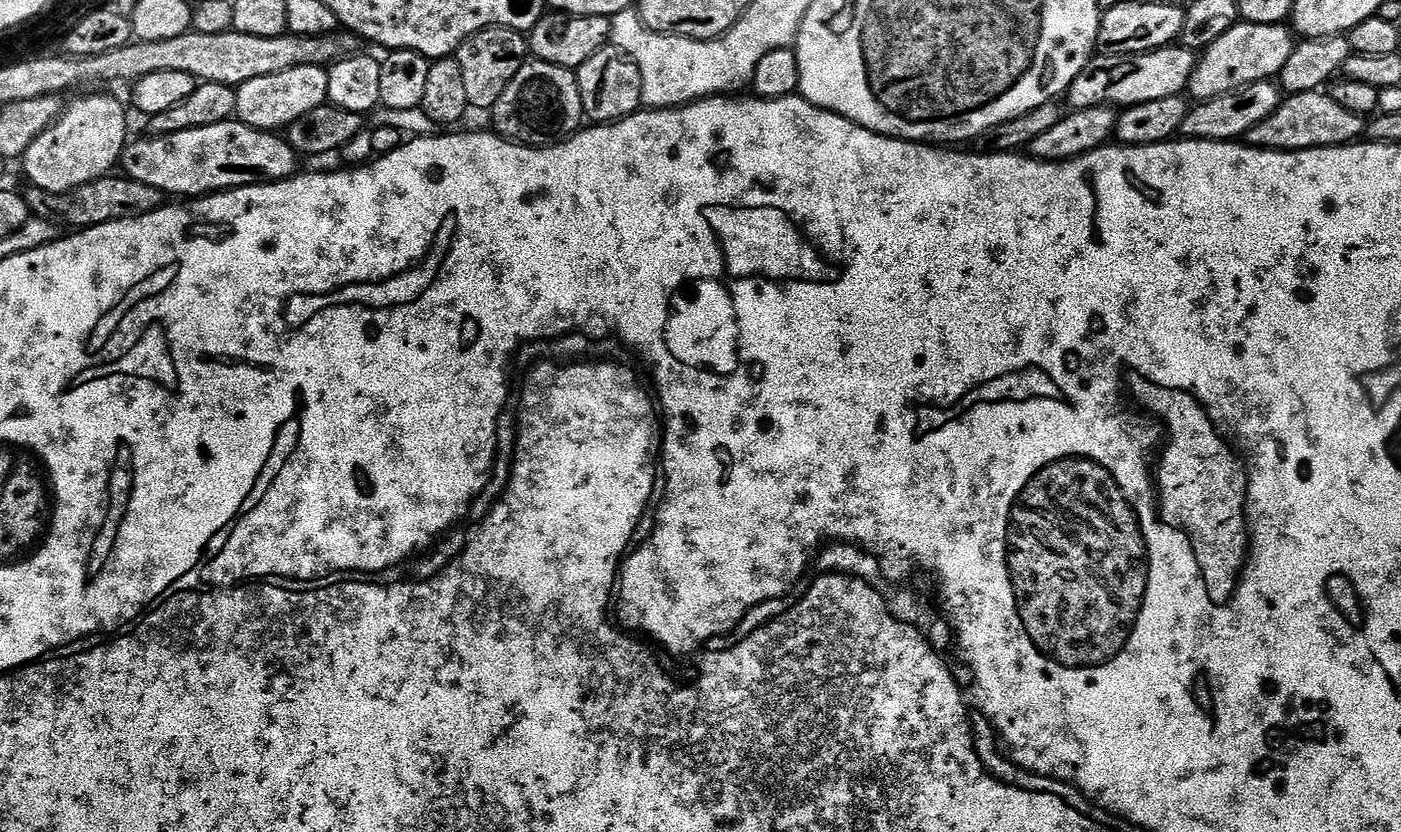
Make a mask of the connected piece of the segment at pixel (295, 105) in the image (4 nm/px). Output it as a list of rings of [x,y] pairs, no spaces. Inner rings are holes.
[[[307,64],[286,70],[282,74],[266,74],[266,78],[250,78],[250,82],[236,88],[236,111],[241,124],[259,128],[261,132],[275,133],[298,122],[310,110],[328,104],[328,68]]]

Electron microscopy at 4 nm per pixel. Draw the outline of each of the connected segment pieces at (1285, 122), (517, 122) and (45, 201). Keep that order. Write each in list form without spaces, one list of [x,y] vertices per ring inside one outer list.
[[[1327,91],[1293,92],[1287,98],[1281,99],[1278,110],[1274,110],[1274,114],[1266,118],[1266,122],[1258,122],[1258,126],[1248,131],[1246,142],[1251,148],[1269,148],[1275,152],[1301,152],[1311,148],[1341,148],[1343,144],[1354,144],[1365,132],[1365,117],[1338,106],[1338,102],[1334,102],[1334,98]]]
[[[537,59],[525,62],[510,78],[510,86],[502,90],[502,98],[490,109],[490,116],[495,135],[530,148],[546,148],[575,136],[586,120],[575,71]]]
[[[109,174],[98,178],[94,182],[86,182],[86,186],[78,186],[69,192],[47,192],[41,188],[29,187],[28,193],[23,193],[23,199],[28,204],[29,213],[37,220],[45,220],[57,226],[63,226],[68,230],[83,230],[85,228],[93,228],[94,226],[102,226],[106,222],[114,222],[115,220],[129,220],[130,218],[138,218],[150,214],[154,210],[158,210],[165,203],[166,196],[152,186],[146,186],[137,180],[129,180],[120,174]]]

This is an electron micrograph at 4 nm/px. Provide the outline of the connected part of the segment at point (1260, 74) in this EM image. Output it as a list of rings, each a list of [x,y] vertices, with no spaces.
[[[1235,24],[1226,30],[1226,34],[1222,34],[1222,38],[1218,38],[1218,42],[1203,49],[1188,83],[1187,95],[1199,102],[1218,98],[1235,88],[1244,88],[1259,80],[1279,77],[1282,66],[1286,66],[1297,45],[1291,35],[1293,33],[1284,24]]]

